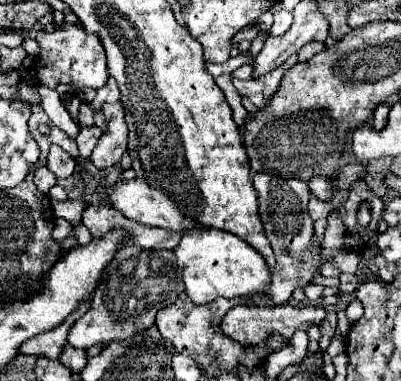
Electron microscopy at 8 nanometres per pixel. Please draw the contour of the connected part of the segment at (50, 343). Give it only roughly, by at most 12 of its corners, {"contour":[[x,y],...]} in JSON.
{"contour":[[93,294],[61,326],[21,346],[21,354],[59,360],[71,324],[87,312]]}

